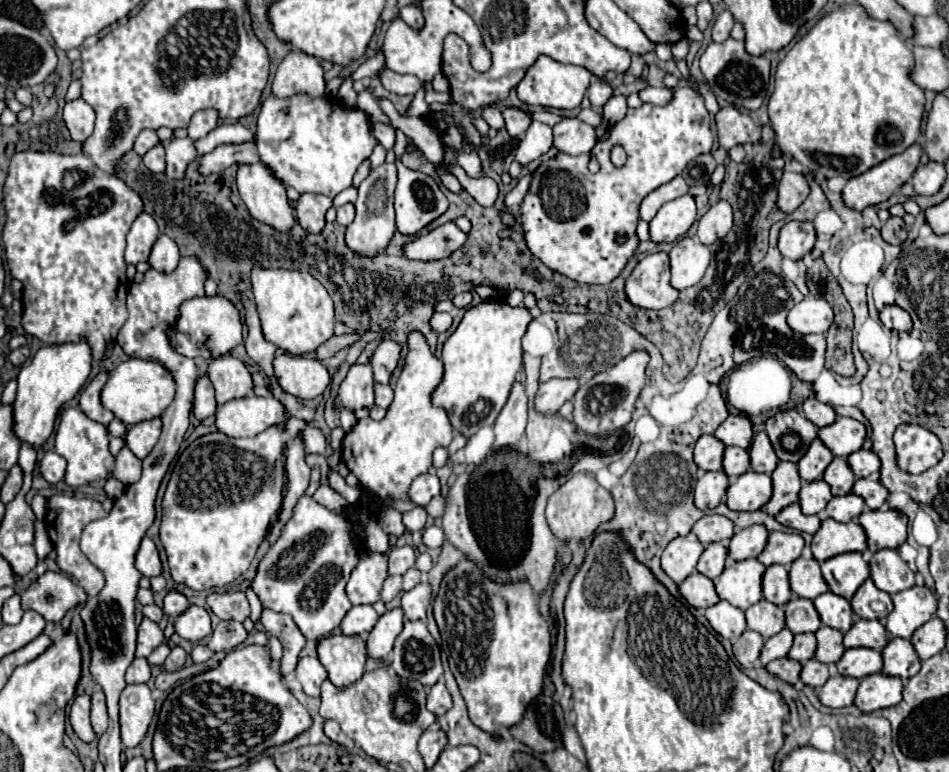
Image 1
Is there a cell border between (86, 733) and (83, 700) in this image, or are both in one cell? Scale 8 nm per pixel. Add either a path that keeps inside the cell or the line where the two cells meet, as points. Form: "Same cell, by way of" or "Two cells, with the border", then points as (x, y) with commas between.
Same cell, by way of (86, 717)

